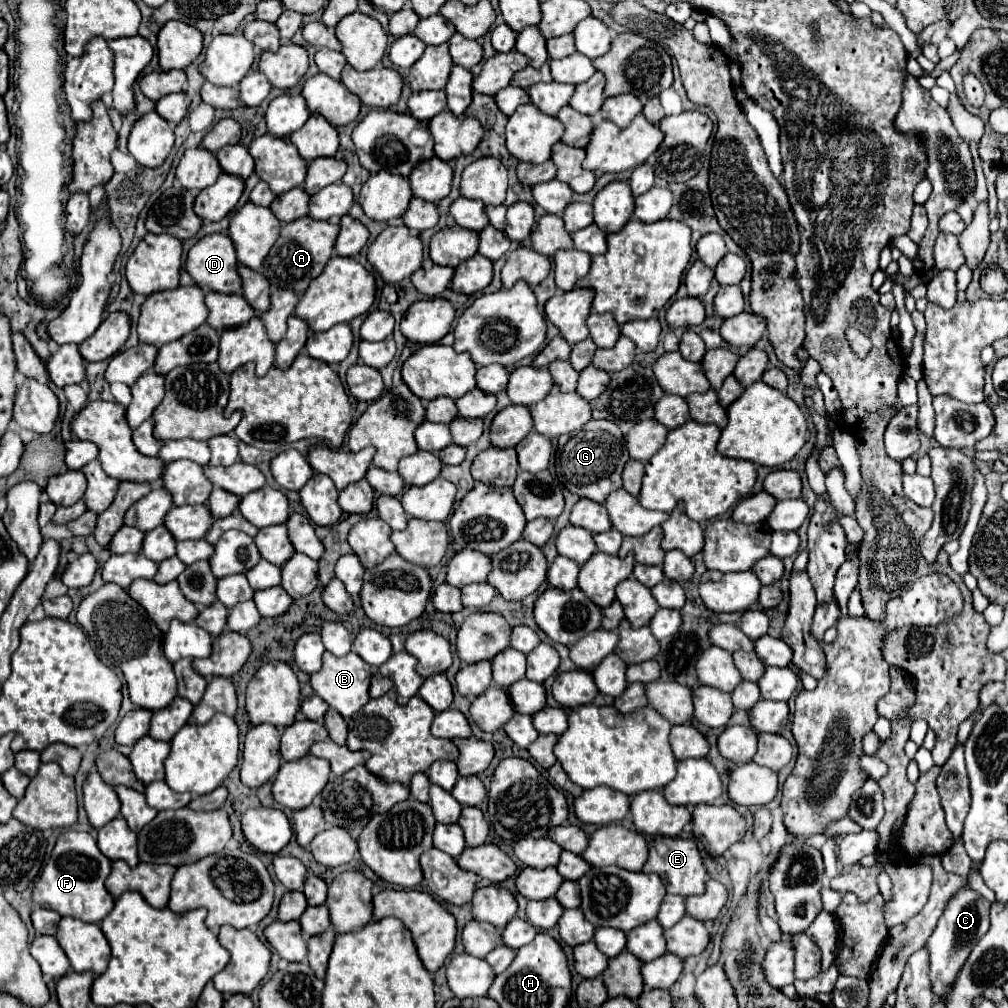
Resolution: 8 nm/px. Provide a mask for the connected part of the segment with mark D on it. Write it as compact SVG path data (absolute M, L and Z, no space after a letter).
M214 233L202 237L188 251L186 271L198 287L206 291L232 295L242 291L242 281L236 273L236 263L238 259L230 237Z

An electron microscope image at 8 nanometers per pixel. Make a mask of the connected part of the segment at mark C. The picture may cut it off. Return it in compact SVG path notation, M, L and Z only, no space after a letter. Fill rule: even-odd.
M962 887L954 899L950 899L946 903L946 909L942 913L942 917L938 919L938 925L934 929L934 933L930 935L928 941L928 949L930 949L930 981L934 987L934 995L936 997L946 997L952 981L956 979L958 971L962 969L964 961L970 955L970 949L974 949L976 941L986 933L990 921L988 921L988 913L990 911L990 903L980 897L972 887Z

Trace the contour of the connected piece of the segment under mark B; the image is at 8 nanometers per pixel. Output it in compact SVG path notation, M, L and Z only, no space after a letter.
M326 651L322 657L322 669L310 675L310 685L318 697L322 697L332 709L336 709L344 719L348 719L370 701L368 697L370 677L372 677L370 665L366 665L366 661L362 661L356 653L334 657Z

